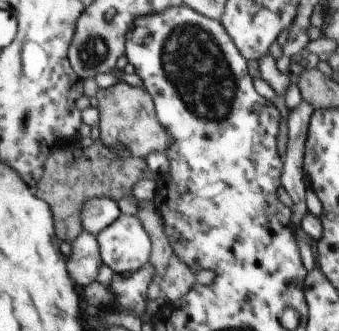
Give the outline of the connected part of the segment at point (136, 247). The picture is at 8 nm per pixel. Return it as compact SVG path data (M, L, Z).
M121 213L95 236L101 260L116 274L138 271L151 258L151 236L137 215Z

